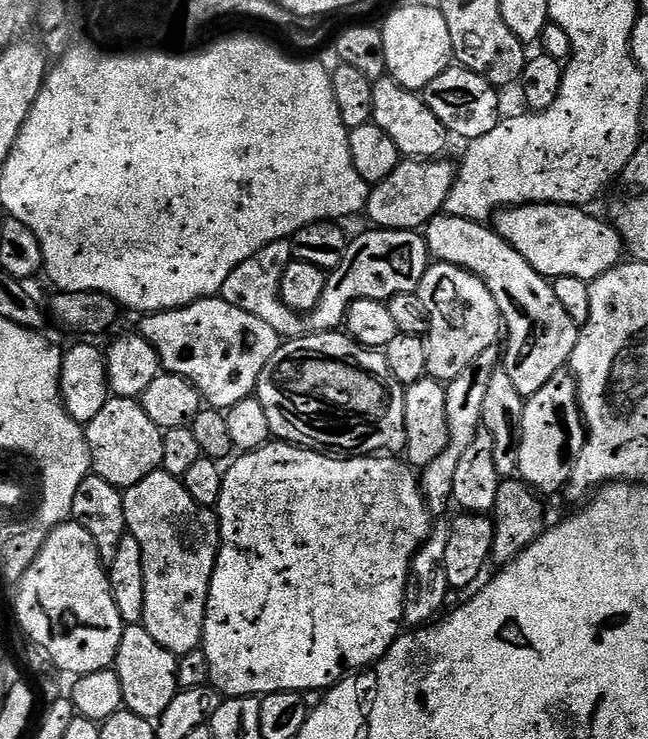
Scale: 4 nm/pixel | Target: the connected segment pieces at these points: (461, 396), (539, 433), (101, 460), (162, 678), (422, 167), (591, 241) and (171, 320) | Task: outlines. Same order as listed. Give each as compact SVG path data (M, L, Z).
M499 347L488 348L476 358L473 364L466 366L458 378L447 381L444 393L446 394L446 426L448 427L448 445L434 462L425 465L419 473L420 491L424 493L424 502L432 514L444 514L452 504L454 490L454 473L458 470L458 461L462 458L462 450L472 445L477 432L481 429L482 398L486 398L486 386L494 369L501 363L502 352Z
M561 370L533 396L524 402L524 413L518 433L516 472L523 483L537 493L556 492L572 478L572 464L582 454L586 429L576 397L576 378L571 371Z
M108 399L106 406L102 406L98 415L87 424L86 435L92 459L92 472L106 478L110 486L127 490L130 486L138 486L138 482L142 482L142 478L146 478L150 473L161 471L163 431L154 422L150 422L146 410L136 400Z
M143 623L127 625L122 634L122 642L118 642L118 654L114 665L118 682L122 682L124 708L147 720L153 722L159 720L162 710L166 710L166 706L174 702L178 691L177 659L173 652L166 650L166 646L158 646L158 642L150 638Z
M409 159L402 162L395 170L388 175L384 181L375 185L369 191L366 205L366 216L373 220L375 227L380 230L389 228L407 228L409 230L423 229L424 225L443 209L444 199L448 196L448 191L452 189L454 179L454 168L448 164L432 164L436 162L421 162Z
M517 204L495 213L494 227L499 236L518 250L526 262L545 278L565 276L589 282L621 263L622 241L607 219L599 220L574 204Z
M219 298L195 300L184 308L172 308L169 312L153 311L151 315L141 322L138 332L150 341L160 355L163 371L186 378L211 407L221 410L232 408L255 393L256 383L266 362L274 358L282 343L280 335L269 324L262 322L262 318L244 308L230 306L230 302Z

